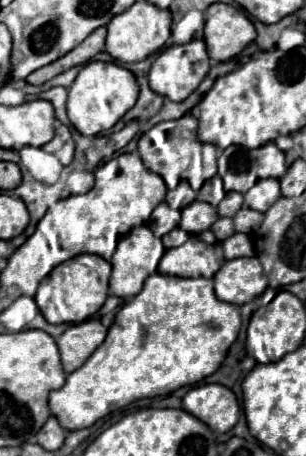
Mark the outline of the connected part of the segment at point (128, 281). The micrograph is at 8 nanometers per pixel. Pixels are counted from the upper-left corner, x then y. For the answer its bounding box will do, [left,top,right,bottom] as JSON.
[109,226,165,298]

